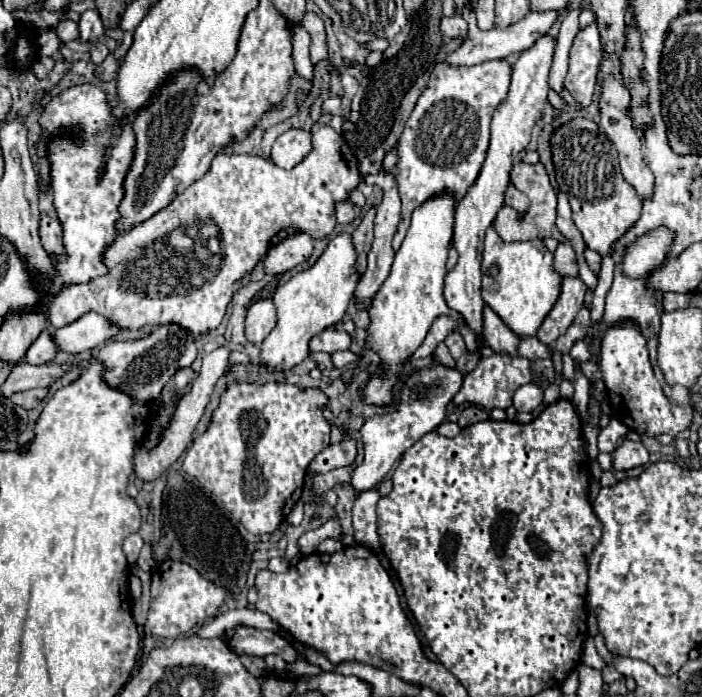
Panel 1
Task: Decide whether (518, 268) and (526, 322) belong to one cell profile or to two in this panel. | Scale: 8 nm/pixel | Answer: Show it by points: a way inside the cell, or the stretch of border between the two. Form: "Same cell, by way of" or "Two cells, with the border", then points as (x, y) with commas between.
Same cell, by way of (529, 307)

